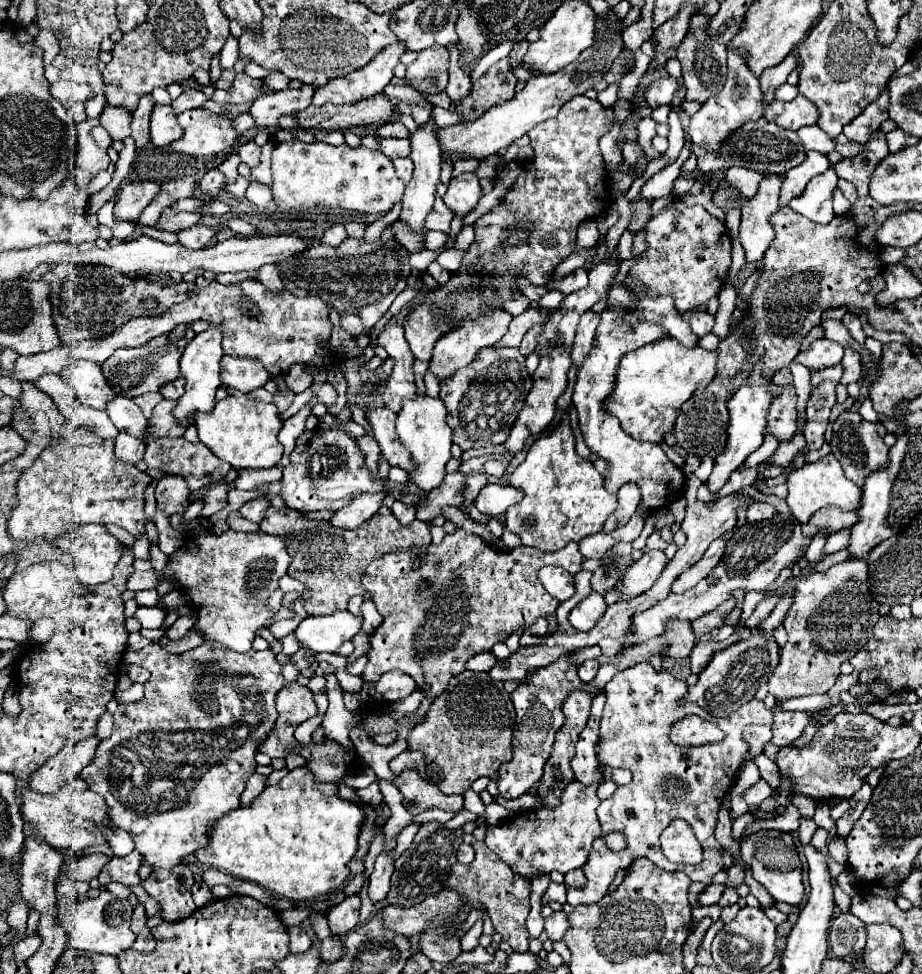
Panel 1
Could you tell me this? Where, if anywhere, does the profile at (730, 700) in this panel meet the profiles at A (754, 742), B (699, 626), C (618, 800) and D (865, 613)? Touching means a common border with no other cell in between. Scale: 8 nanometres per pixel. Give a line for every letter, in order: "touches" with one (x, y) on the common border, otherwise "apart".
A: apart
B: apart
C: touches (708, 711)
D: touches (776, 666)

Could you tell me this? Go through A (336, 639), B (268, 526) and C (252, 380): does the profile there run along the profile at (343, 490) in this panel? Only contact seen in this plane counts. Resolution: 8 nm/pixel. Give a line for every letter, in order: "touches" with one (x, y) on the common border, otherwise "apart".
A: apart
B: touches (294, 509)
C: apart

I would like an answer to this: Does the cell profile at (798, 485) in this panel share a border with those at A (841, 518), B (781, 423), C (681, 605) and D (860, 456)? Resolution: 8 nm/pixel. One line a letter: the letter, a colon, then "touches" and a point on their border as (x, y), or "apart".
A: touches (830, 505)
B: apart
C: touches (797, 519)
D: touches (843, 471)

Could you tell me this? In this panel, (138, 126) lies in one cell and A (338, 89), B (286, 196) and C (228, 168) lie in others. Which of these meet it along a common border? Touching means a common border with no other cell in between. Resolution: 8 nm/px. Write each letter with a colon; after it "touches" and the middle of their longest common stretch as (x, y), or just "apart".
A: apart
B: apart
C: apart

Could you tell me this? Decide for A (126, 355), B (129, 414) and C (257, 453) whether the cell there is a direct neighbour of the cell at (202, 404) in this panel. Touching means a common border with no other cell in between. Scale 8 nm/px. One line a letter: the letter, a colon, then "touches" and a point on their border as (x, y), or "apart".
A: touches (179, 364)
B: apart
C: touches (204, 411)

